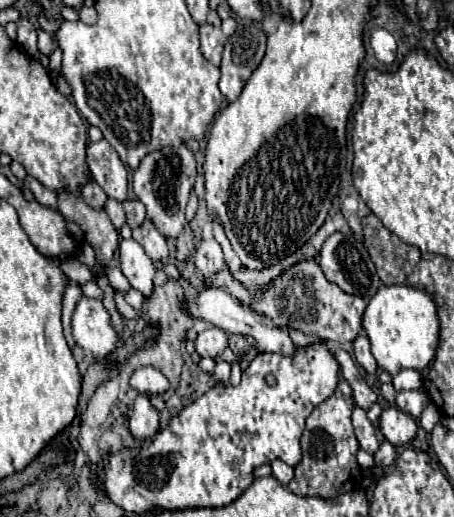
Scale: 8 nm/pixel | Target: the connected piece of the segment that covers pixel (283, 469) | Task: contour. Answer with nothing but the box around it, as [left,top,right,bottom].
[271,459,295,485]

